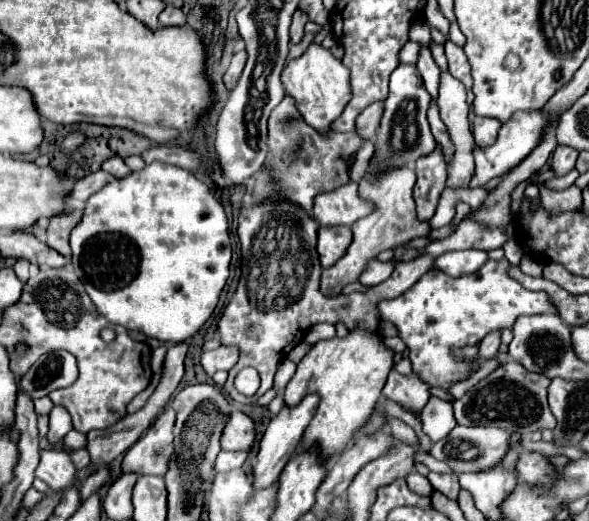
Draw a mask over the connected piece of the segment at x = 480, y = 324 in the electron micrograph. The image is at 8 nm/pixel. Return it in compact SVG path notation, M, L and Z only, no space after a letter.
M489 259L477 273L459 279L441 273L439 269L431 269L397 299L379 303L381 319L395 323L399 337L409 347L413 371L421 373L429 385L445 389L469 375L469 361L455 363L451 347L475 345L493 331L513 327L515 319L521 315L557 313L549 293L521 287L521 283L511 279L505 269L507 259Z

